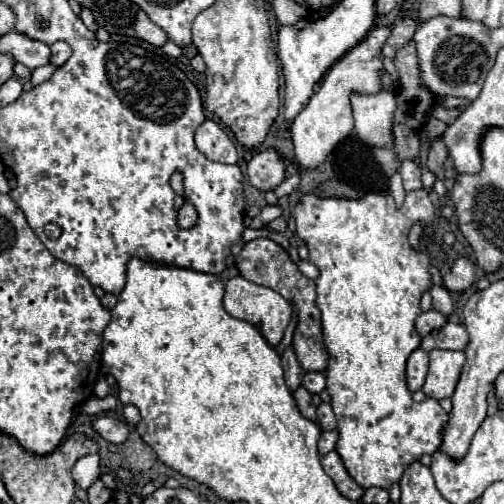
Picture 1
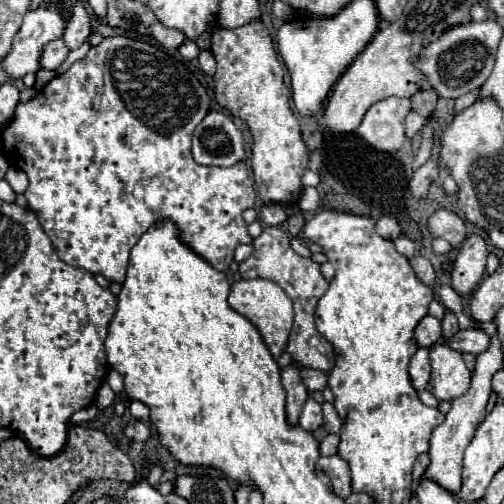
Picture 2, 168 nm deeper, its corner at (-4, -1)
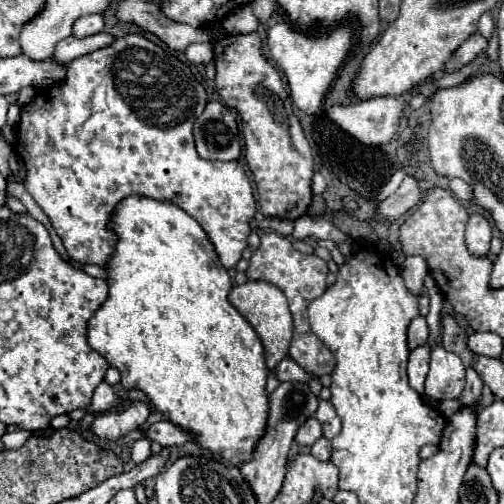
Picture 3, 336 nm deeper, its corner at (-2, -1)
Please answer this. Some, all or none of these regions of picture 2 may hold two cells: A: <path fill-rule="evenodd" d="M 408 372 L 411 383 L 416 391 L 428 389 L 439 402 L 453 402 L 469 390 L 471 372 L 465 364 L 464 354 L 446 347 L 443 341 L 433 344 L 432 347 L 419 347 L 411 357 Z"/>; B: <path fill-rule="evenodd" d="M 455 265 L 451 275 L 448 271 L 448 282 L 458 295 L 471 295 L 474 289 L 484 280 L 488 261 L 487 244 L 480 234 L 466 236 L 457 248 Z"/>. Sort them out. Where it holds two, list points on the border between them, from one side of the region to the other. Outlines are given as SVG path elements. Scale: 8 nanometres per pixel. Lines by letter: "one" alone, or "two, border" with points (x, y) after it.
A: two, border (430, 348), (430, 374), (426, 388)
B: one

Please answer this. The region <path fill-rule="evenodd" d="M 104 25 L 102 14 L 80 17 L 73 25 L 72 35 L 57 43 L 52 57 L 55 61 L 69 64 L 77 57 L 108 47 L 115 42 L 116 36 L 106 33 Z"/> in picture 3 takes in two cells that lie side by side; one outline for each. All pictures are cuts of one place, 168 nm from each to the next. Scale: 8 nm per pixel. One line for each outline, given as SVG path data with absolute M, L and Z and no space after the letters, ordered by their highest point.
M102 14L86 15L75 21L72 35L77 38L90 37L104 31L104 17Z
M105 30L102 33L95 33L95 35L85 38L77 38L71 35L57 43L52 57L55 61L69 64L77 57L83 57L97 51L97 49L108 47L115 40L116 36L106 33Z

